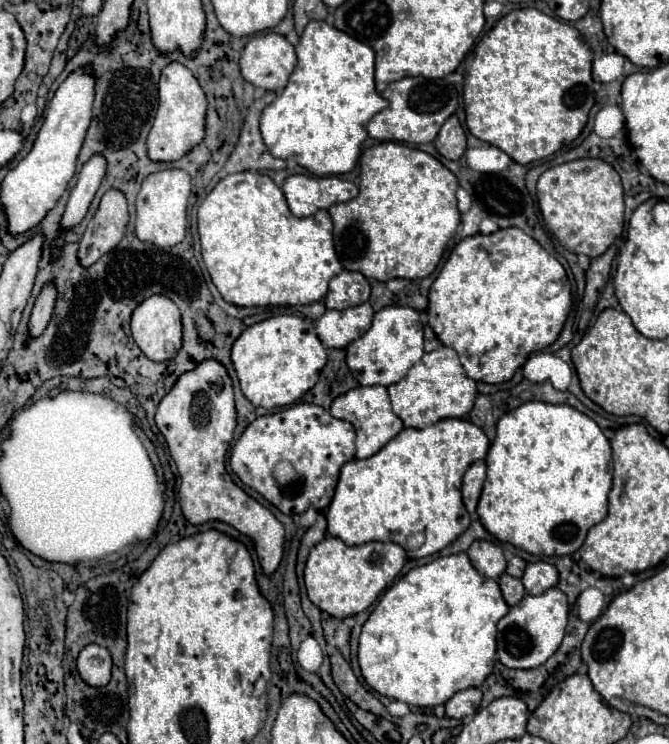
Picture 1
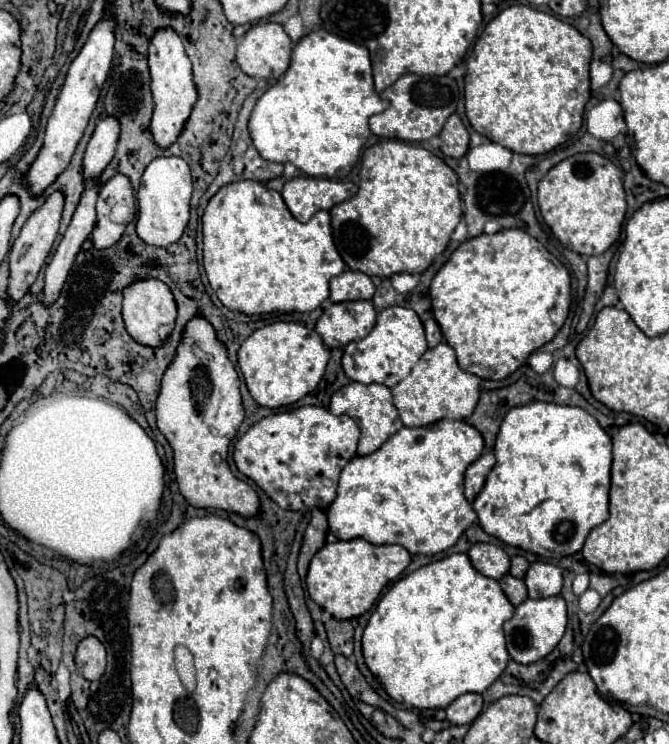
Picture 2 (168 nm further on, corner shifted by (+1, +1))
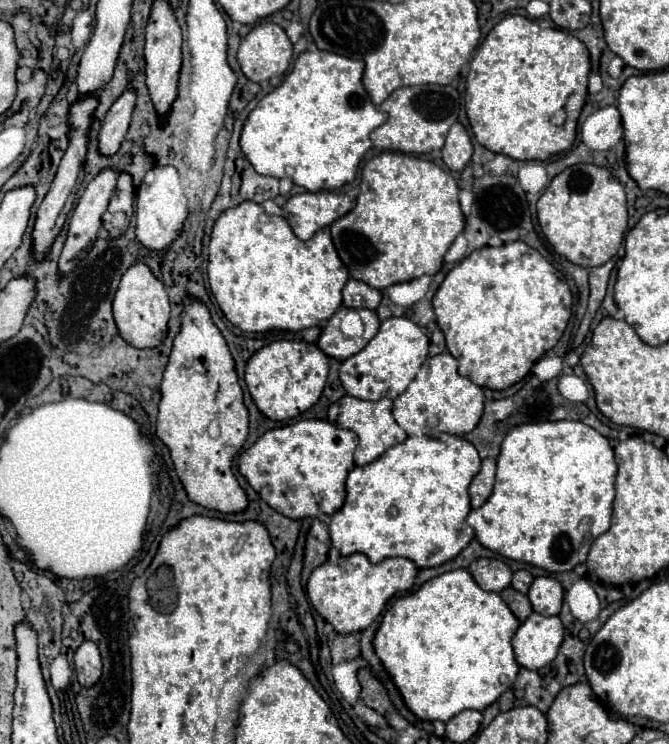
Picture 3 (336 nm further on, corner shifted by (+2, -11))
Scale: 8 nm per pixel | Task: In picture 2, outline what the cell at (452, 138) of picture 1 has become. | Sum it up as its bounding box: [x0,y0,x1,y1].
[440,114,468,158]

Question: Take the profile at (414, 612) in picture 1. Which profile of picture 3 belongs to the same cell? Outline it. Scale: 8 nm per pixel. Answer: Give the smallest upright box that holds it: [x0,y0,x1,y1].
[373,570,519,722]

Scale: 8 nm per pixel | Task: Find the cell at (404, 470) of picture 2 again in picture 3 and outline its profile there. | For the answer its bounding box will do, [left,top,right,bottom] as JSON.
[329,434,481,568]

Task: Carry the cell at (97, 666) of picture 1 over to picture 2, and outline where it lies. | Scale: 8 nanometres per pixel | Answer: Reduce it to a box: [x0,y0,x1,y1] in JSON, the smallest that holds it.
[76,636,106,680]

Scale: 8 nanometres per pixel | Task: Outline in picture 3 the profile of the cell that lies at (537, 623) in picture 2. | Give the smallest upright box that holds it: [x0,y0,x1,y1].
[513,612,563,670]

